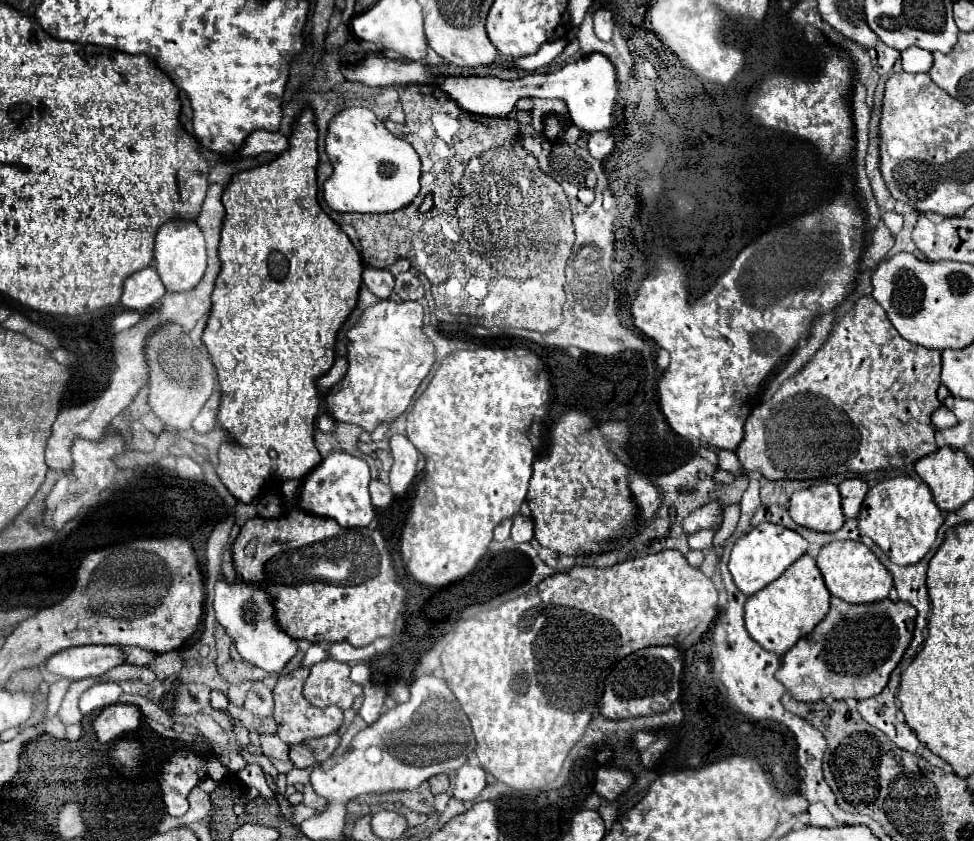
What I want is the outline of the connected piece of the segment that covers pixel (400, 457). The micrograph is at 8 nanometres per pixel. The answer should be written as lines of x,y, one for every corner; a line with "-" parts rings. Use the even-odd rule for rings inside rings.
392,434
390,436
390,454
394,458
394,464
390,470
390,488
394,494
402,496
408,492
408,488
414,482
418,450
406,436

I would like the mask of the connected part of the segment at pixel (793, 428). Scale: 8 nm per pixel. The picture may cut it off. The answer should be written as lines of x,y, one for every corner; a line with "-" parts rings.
860,296
854,304
854,308
844,314
832,328
830,334
826,338
826,342
820,346
820,350
802,366
802,370
798,370
794,376
790,376
788,380
782,382
782,386
778,388
778,392
762,402
760,406
756,406
750,416
748,416
744,425
744,438
738,446
736,455
741,462
743,472
760,472
764,478
768,480
808,480
808,478
830,478
834,474
862,474
862,472
874,472
874,470
888,470
888,468
904,468
908,464
914,464
916,460
932,454
938,450
936,444
936,428
932,428
930,416
936,408
942,406
942,402
936,398
936,390
940,386
940,366
942,366
942,354
936,350
928,350
928,348
920,348
914,344
908,344
908,340
904,340
896,328
892,328
890,320
884,316
884,310
880,308
880,304
876,304
876,300
872,300
872,296

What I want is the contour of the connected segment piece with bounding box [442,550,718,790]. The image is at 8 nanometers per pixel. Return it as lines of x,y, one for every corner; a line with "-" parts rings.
664,550
664,552
658,552
658,554
650,554
650,556
642,556
642,558
634,558
634,560
614,564
612,568
586,568
586,566
578,568
576,566
568,572
560,572
560,574
550,576
548,580
540,582
526,596
514,598
514,600
510,600
510,602
506,602
498,608
484,610
484,612
468,618
468,620
464,620
454,630
454,638
446,644
446,648
442,652
442,672
444,672
444,678
448,682
448,688
456,694
462,710
470,718
472,732
474,732
474,738
476,738
476,744
478,744
476,754
480,758
480,766
488,774
492,774
498,782
504,782
504,784
508,784
510,788
516,788
516,790
534,790
534,788
542,788
542,786
550,784
558,776
568,752
582,738
588,722
596,714
598,700
604,692
604,680
606,680
608,672
612,670
612,666
618,660
622,660
624,656
628,656
636,650
648,648
648,646
674,646
674,648
686,650
688,640
696,638
690,632
698,632
698,630
694,630
696,626
712,624
716,614
718,614
718,594
716,594
712,580
700,568
692,568
686,562
682,552

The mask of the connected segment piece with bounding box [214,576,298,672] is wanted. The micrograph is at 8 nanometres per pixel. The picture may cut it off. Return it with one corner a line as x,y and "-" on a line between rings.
222,576
216,584
214,610
216,610
216,620
234,638
234,644
246,662
260,666
266,672
280,672
294,658
298,650
296,640
280,630
280,626
274,620
272,600
266,598
266,594
260,588
248,586
240,578
234,584
226,584

